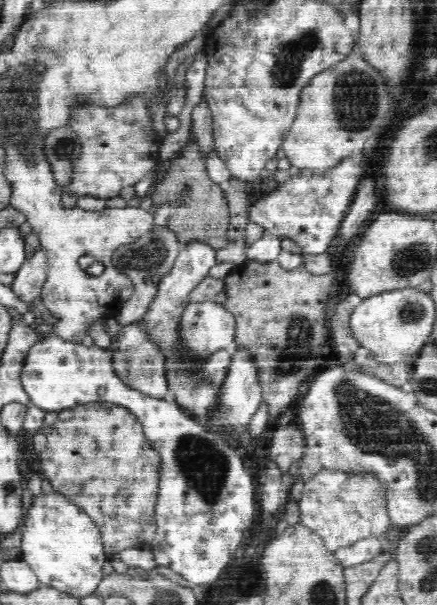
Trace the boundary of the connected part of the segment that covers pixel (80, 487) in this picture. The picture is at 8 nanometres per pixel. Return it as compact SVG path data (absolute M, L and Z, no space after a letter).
M87 402L58 411L56 422L41 432L48 438L48 445L38 459L43 476L50 480L54 489L67 493L97 522L107 554L110 556L126 548L149 546L156 532L154 507L159 454L145 438L138 418L128 408L112 402Z

